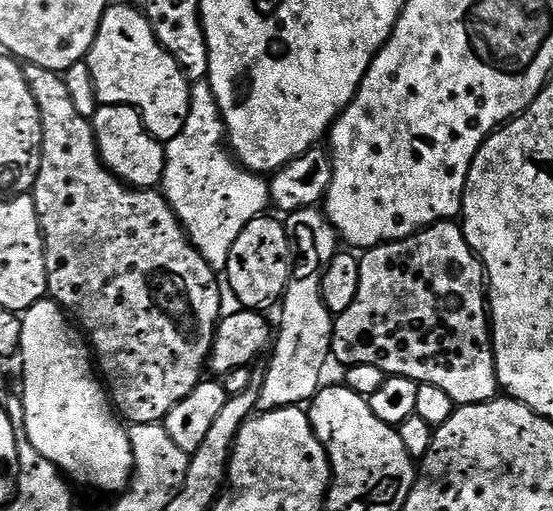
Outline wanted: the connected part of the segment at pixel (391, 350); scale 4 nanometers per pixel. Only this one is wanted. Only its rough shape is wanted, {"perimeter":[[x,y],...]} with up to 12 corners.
{"perimeter":[[459,222],[359,256],[331,358],[497,398]]}

